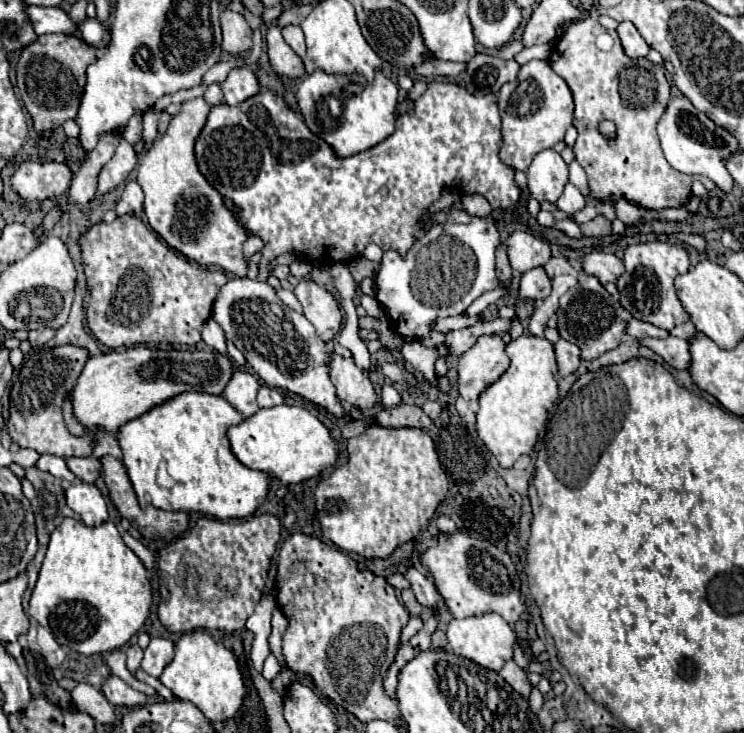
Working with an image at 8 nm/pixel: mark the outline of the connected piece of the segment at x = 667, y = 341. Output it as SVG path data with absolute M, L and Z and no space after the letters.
M643 338L639 340L643 346L651 348L655 354L659 354L669 366L685 370L689 366L689 342L681 338Z

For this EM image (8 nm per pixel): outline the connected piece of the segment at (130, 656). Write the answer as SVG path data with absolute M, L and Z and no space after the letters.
M129 646L127 648L127 670L131 674L141 666L141 658L143 658L143 650L139 646Z

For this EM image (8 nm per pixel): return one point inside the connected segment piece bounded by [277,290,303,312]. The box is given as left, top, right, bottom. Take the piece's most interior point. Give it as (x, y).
(287, 296)

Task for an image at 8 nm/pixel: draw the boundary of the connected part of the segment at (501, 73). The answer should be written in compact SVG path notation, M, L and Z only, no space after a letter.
M475 54L461 74L461 84L469 94L497 94L507 82L515 82L519 64L515 60L499 60L487 54Z

